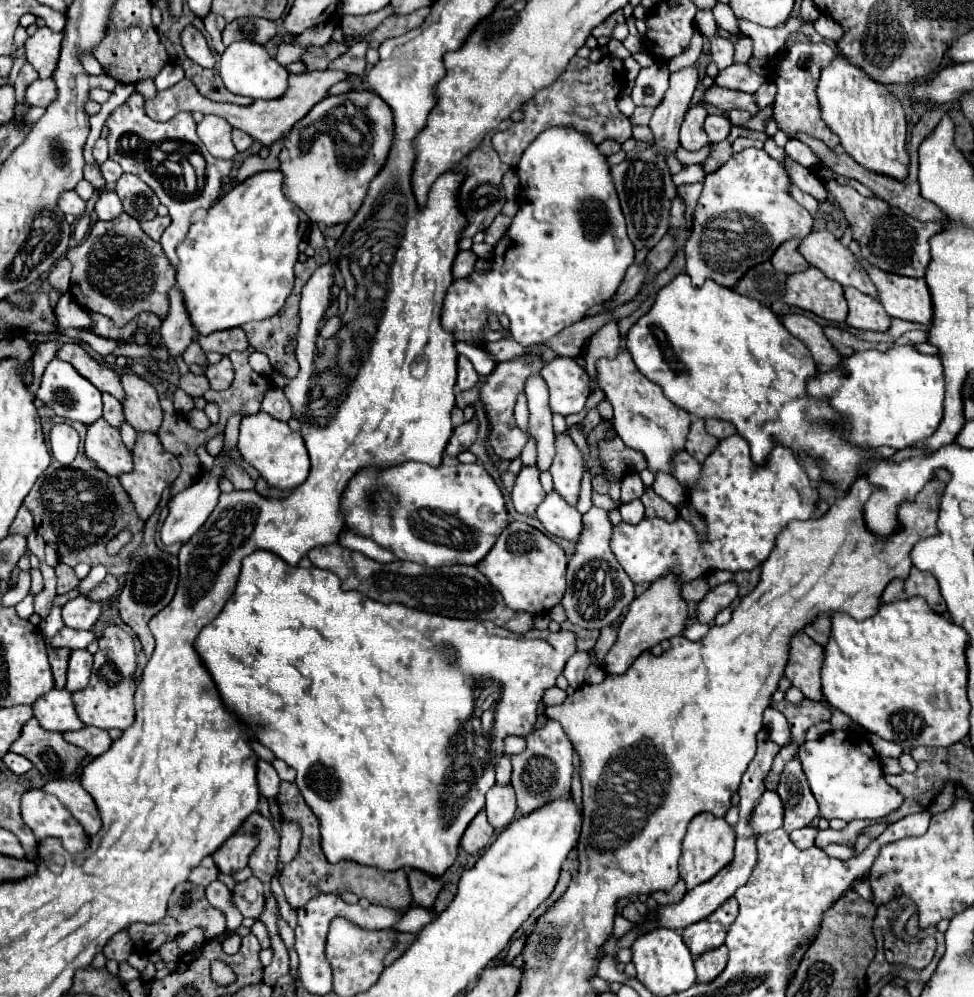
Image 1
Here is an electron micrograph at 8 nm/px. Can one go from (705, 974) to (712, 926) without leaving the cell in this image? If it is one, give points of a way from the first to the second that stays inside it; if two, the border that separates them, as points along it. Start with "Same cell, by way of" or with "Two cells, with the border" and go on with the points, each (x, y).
Two cells, with the border (695, 957), (698, 957), (700, 954), (703, 954), (708, 950), (718, 948), (718, 946), (725, 945)

